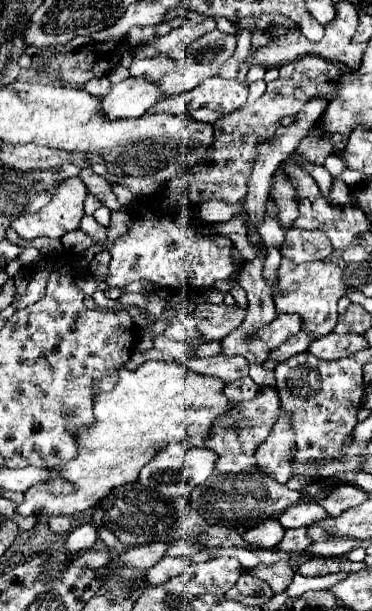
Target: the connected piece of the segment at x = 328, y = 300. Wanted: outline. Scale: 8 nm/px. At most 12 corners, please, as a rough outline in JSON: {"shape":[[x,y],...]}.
{"shape":[[283,258],[277,314],[299,312],[313,338],[333,332],[345,294],[333,262]]}

